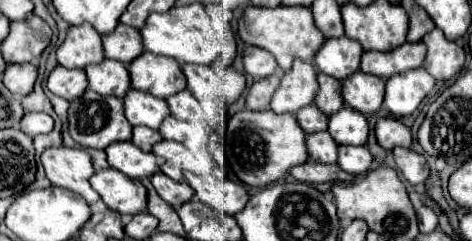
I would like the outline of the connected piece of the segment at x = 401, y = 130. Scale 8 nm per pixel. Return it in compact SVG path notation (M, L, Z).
M380 118L374 132L376 132L378 144L384 150L392 150L396 146L410 148L410 142L412 142L410 130L400 120L396 120L396 118Z

